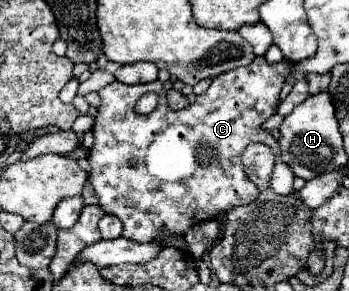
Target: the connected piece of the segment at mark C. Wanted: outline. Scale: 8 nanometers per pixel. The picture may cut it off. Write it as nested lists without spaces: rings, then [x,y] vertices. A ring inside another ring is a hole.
[[[255,56],[255,60],[249,66],[233,68],[225,74],[219,74],[213,78],[211,86],[207,88],[205,94],[197,96],[193,104],[189,104],[185,110],[171,110],[165,98],[165,88],[159,80],[151,84],[121,84],[121,82],[111,82],[105,88],[99,90],[101,96],[101,108],[95,118],[93,134],[95,134],[95,144],[89,150],[87,160],[91,162],[91,174],[89,182],[95,188],[95,194],[99,198],[99,206],[103,212],[117,216],[123,224],[123,236],[133,242],[157,242],[163,244],[163,236],[183,236],[189,228],[195,224],[201,224],[205,220],[217,218],[219,214],[225,214],[227,210],[243,204],[251,204],[259,196],[259,188],[247,178],[241,162],[243,150],[253,144],[253,142],[263,142],[271,146],[271,150],[277,156],[277,166],[273,170],[271,178],[271,188],[277,194],[291,194],[293,192],[293,174],[285,162],[281,162],[279,154],[279,144],[273,140],[273,134],[269,130],[261,130],[261,126],[277,112],[279,106],[279,92],[281,92],[281,78],[285,78],[285,70],[289,70],[289,64],[277,62],[277,66],[265,62],[263,56]],[[145,92],[157,92],[159,94],[159,106],[149,114],[141,116],[133,110],[135,102],[145,94]],[[131,160],[137,160],[137,166],[129,166]]]

